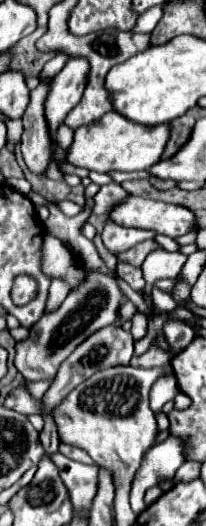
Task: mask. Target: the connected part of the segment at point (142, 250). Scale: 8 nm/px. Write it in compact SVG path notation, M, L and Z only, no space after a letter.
M146 240L146 242L136 244L136 246L130 248L128 252L122 252L122 254L118 256L118 260L126 260L126 262L130 262L132 266L142 266L144 258L146 258L152 250L156 250L156 248L158 248L158 244L156 244L154 240Z

